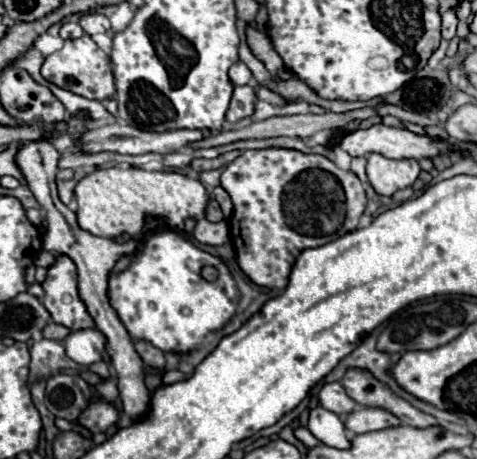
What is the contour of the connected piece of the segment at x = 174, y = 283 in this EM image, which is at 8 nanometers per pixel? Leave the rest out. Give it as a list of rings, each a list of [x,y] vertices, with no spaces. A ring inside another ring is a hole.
[[[166,230],[146,238],[142,246],[136,250],[136,254],[132,256],[130,266],[124,272],[120,274],[110,272],[108,300],[132,340],[148,340],[152,346],[160,350],[172,350],[172,354],[180,354],[184,358],[194,350],[198,350],[210,332],[220,330],[236,314],[240,302],[240,290],[234,274],[220,258],[200,250],[190,240],[186,240],[180,232]],[[204,266],[214,266],[218,270],[218,278],[214,282],[202,278],[200,272]]]

